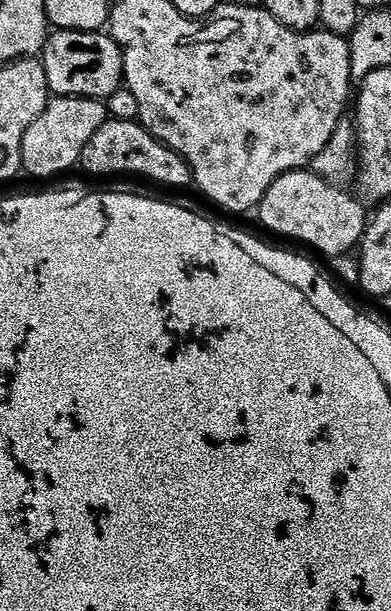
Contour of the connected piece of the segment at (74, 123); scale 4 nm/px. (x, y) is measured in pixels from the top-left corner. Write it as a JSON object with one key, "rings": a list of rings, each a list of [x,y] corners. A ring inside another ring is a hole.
{"rings":[[[51,97],[32,128],[24,132],[23,171],[34,178],[54,178],[73,166],[77,167],[81,163],[84,148],[88,148],[88,140],[100,132],[107,120],[106,104],[101,98]]]}

